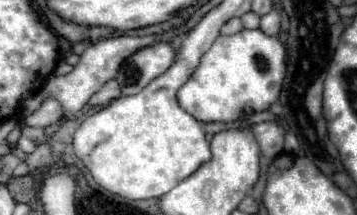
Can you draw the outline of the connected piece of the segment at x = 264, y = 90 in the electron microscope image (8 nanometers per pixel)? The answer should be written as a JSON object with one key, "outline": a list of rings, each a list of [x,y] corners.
{"outline":[[[243,29],[229,37],[219,35],[203,55],[195,75],[179,89],[177,99],[181,107],[201,123],[231,123],[249,111],[267,111],[279,101],[283,79],[287,75],[285,57],[287,51],[283,43],[261,29]]]}

